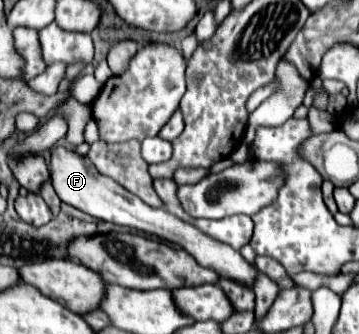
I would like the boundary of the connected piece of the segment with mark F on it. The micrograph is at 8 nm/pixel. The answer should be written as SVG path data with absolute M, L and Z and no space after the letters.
M55 147L51 151L51 161L49 161L49 169L51 169L51 183L55 187L55 193L59 195L59 199L63 203L69 203L77 209L81 209L83 213L101 219L101 221L109 221L121 227L129 227L129 229L137 229L143 233L151 233L167 243L179 245L183 251L191 253L199 265L209 267L213 271L217 271L219 277L225 279L233 279L235 283L241 283L243 287L253 289L255 281L257 281L257 267L247 263L239 251L231 249L229 245L221 243L221 241L213 241L213 237L201 233L197 227L193 227L191 223L185 223L181 219L177 219L175 215L167 213L165 209L155 209L147 203L143 203L137 195L125 191L125 187L121 187L119 183L115 183L113 179L101 175L93 163L89 163L89 159L85 159L83 155L77 155L71 149L65 147Z

